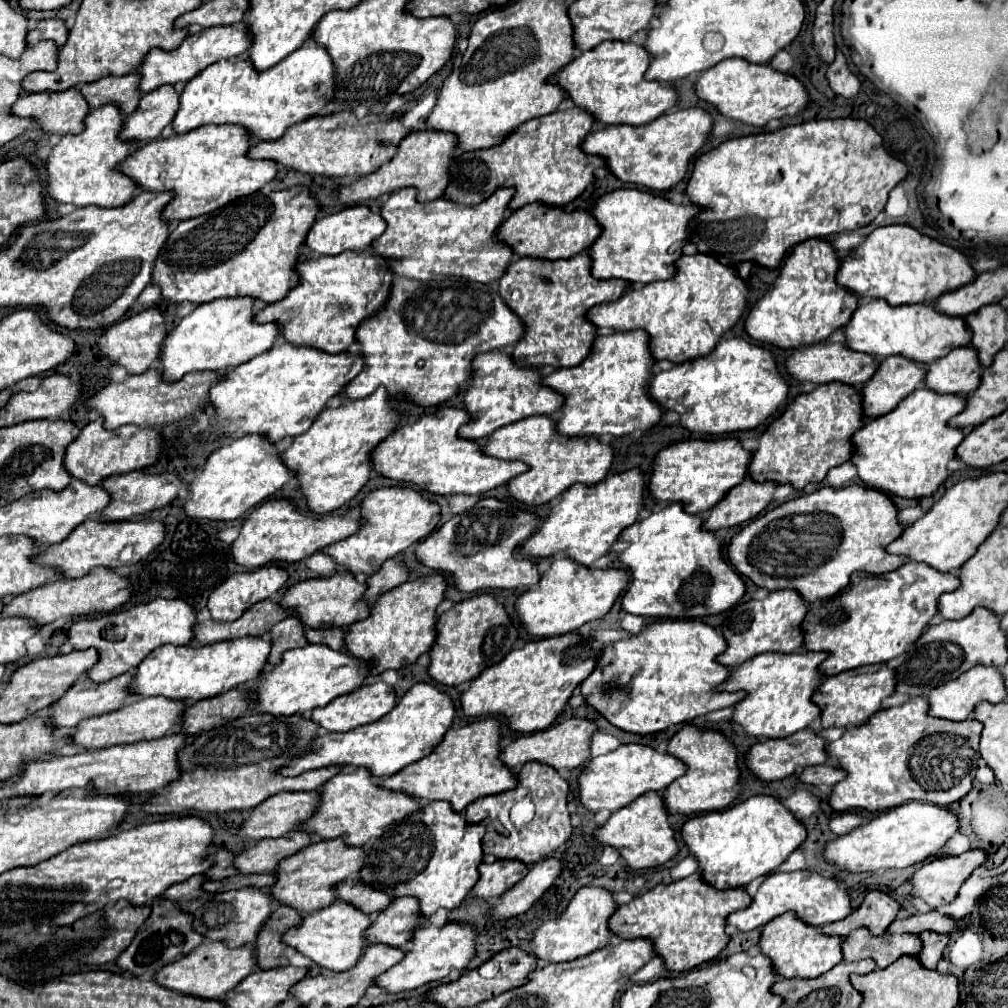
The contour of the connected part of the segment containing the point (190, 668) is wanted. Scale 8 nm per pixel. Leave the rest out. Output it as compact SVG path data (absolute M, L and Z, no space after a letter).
M268 635L222 641L220 645L162 645L138 665L130 687L138 695L164 695L170 699L200 701L258 679L268 661L270 649L272 645Z

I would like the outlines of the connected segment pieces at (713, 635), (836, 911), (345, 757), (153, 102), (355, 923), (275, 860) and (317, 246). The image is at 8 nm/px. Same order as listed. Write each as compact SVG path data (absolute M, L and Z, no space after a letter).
M700 619L652 623L638 635L608 645L594 673L580 683L580 691L588 695L594 709L624 731L642 735L664 731L710 711L732 707L744 697L744 693L716 693L716 685L732 675L716 661L724 653L724 645L724 637Z
M808 869L792 871L792 873L780 871L768 875L768 879L758 887L758 893L754 895L750 907L732 913L728 917L728 925L736 925L740 931L752 931L786 911L794 911L802 921L814 927L816 925L822 927L826 923L834 923L848 917L848 913L852 911L852 903L850 903L848 887L844 887L844 883L840 883L834 877L822 877L818 873L810 873Z
M416 683L380 721L374 721L372 725L362 725L360 729L352 729L348 733L322 733L310 749L306 749L300 757L282 767L280 773L294 777L304 771L328 765L362 765L376 777L394 775L406 765L430 755L444 739L454 721L454 715L456 707L448 693L440 691L432 683Z
M164 85L164 89L156 89L156 93L146 93L140 99L140 107L126 119L122 137L138 141L156 139L160 131L172 123L176 93L180 93L178 85Z
M336 901L330 907L308 913L302 925L284 933L282 939L286 945L298 949L300 953L316 961L320 967L332 969L332 971L346 971L346 969L352 969L364 955L364 949L368 945L364 931L368 929L368 925L372 925L372 921L374 921L372 915L360 913L352 903Z
M294 829L284 837L260 841L258 845L246 849L236 857L234 865L240 869L240 873L270 873L284 857L298 853L310 843L312 837L308 837L308 833L300 833L300 829Z
M354 205L338 213L320 217L316 225L312 225L306 237L306 245L320 255L338 255L342 251L370 251L372 241L376 241L376 237L380 237L384 229L386 221L380 217L380 211L372 211L368 205Z

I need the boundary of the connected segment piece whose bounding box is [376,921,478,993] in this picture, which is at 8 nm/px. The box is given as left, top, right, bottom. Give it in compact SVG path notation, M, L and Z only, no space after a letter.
M452 921L442 927L436 927L436 925L420 927L418 933L414 933L414 939L408 945L404 959L392 969L388 969L386 973L382 973L376 979L376 985L380 985L388 993L400 993L400 991L422 987L430 981L440 981L448 977L452 969L462 971L476 957L476 937L478 937L478 931L468 923Z

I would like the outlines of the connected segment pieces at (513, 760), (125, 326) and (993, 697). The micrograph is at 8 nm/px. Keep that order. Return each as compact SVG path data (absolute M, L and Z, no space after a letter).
M572 717L572 719L566 719L558 725L552 725L544 731L536 731L536 733L530 733L530 735L522 735L518 737L514 743L510 743L500 759L512 767L512 769L520 769L524 763L528 761L540 761L544 765L552 765L554 769L576 769L576 767L582 767L586 765L590 759L592 759L592 751L590 751L590 741L594 737L594 733L598 731L598 725L594 721L588 721L588 719L578 719L578 717Z
M146 309L142 313L132 315L130 319L124 319L116 325L112 325L98 341L100 351L110 357L114 363L126 367L128 373L138 375L144 373L146 369L150 369L156 363L156 357L160 357L160 345L164 341L164 337L168 337L168 329L166 329L166 317L158 311L158 309Z
M978 665L978 667L972 667L970 671L962 673L958 679L942 685L942 687L936 687L928 701L930 701L930 715L932 717L942 717L942 719L950 719L950 721L964 721L964 719L970 719L976 705L980 701L1004 701L1006 697L1006 689L1004 689L1004 679L1000 677L1000 669L998 667L984 667L984 665Z

